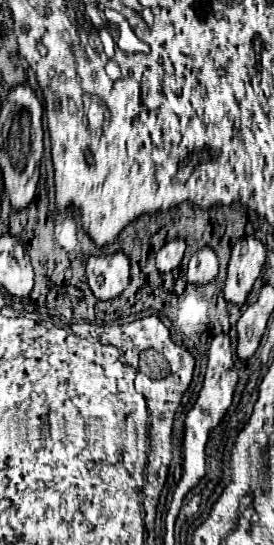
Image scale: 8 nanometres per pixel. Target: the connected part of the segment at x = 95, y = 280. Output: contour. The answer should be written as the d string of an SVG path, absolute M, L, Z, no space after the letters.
M124 253L90 255L86 261L86 277L92 293L106 301L118 297L130 281L130 261Z

